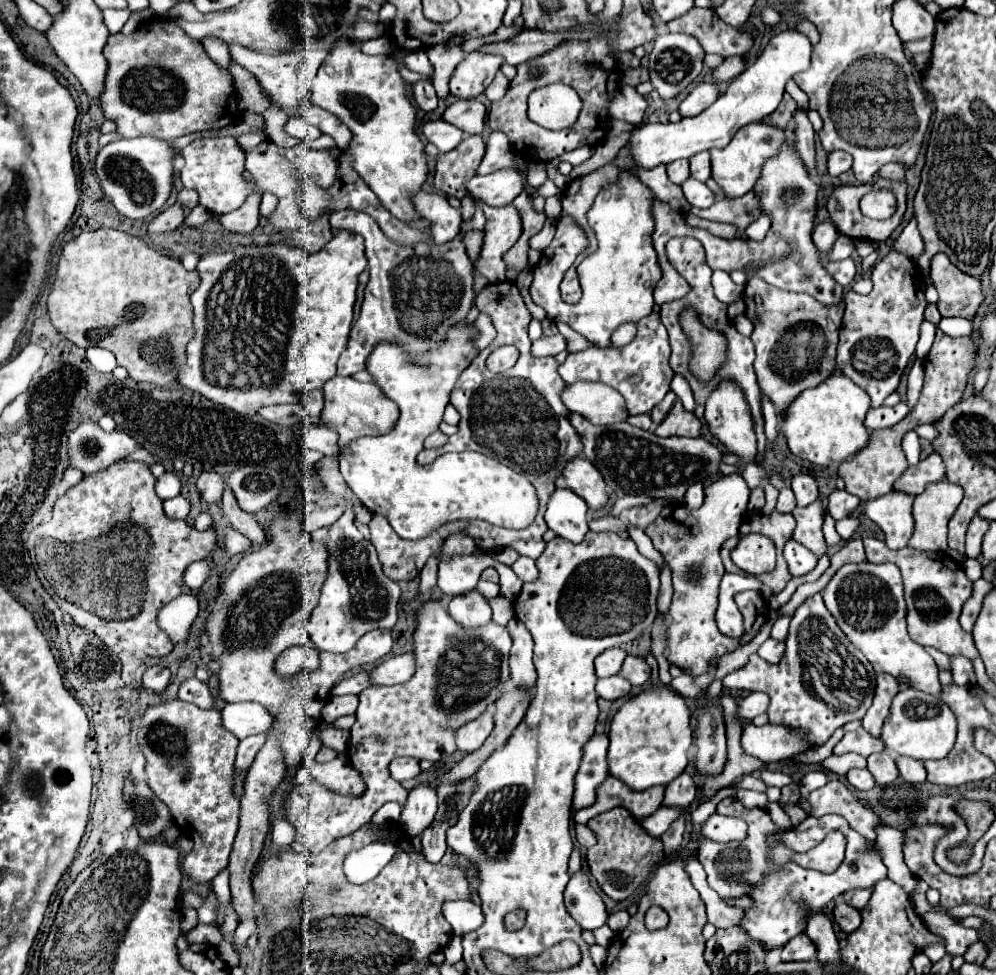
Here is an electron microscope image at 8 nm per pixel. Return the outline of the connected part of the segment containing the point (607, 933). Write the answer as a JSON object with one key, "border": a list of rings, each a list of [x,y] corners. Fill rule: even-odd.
{"border":[[[602,926],[602,928],[594,930],[594,938],[596,938],[596,944],[600,944],[600,946],[606,948],[610,944],[610,940],[614,938],[614,932],[608,926]]]}

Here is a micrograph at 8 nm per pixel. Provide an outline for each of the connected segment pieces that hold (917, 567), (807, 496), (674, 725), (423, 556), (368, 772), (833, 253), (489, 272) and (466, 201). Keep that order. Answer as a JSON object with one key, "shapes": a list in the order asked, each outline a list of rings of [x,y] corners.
{"shapes":[[[[864,538],[864,550],[868,562],[894,562],[900,568],[904,580],[904,596],[908,604],[908,634],[914,642],[918,642],[920,646],[934,646],[948,656],[962,654],[970,660],[978,656],[972,634],[964,632],[958,624],[960,610],[972,594],[972,582],[966,578],[960,562],[952,560],[944,552],[918,552],[914,548],[890,550],[882,540],[876,538]]],[[[798,474],[792,478],[792,490],[796,494],[798,506],[808,506],[818,498],[816,480],[810,474]]],[[[670,686],[650,688],[622,704],[612,720],[608,738],[608,772],[614,778],[638,792],[652,786],[668,786],[688,764],[688,748],[692,744],[690,712],[682,696]]],[[[378,514],[372,518],[372,522],[370,522],[368,526],[370,526],[370,540],[372,540],[372,544],[374,544],[376,552],[378,552],[378,560],[380,560],[380,564],[382,564],[382,570],[384,570],[384,574],[386,574],[390,580],[394,580],[394,582],[414,580],[414,578],[420,574],[420,570],[424,568],[426,560],[442,548],[444,540],[446,540],[448,534],[450,534],[450,526],[442,526],[440,530],[436,530],[436,532],[430,534],[428,538],[424,538],[422,542],[408,542],[408,540],[400,538],[400,536],[392,530],[392,526],[388,526],[388,520],[386,520],[386,518],[380,518]]],[[[438,600],[424,602],[422,610],[418,610],[418,630],[414,634],[414,654],[416,654],[416,674],[406,684],[396,686],[372,686],[358,694],[358,712],[356,722],[352,726],[352,738],[348,746],[348,760],[356,770],[364,774],[364,782],[368,790],[360,798],[344,798],[338,794],[332,794],[318,786],[318,782],[310,782],[306,786],[294,786],[294,790],[288,794],[284,802],[284,820],[290,822],[296,830],[296,842],[306,848],[306,852],[318,854],[324,850],[330,842],[334,842],[340,836],[348,836],[370,822],[374,812],[390,802],[396,800],[400,804],[406,802],[408,792],[397,781],[392,779],[388,772],[388,764],[392,758],[398,756],[414,756],[420,760],[438,760],[444,762],[456,752],[454,744],[454,730],[458,730],[462,724],[478,718],[490,704],[494,704],[504,684],[510,680],[506,678],[508,672],[508,652],[512,646],[512,636],[504,626],[498,626],[496,622],[490,622],[484,626],[484,630],[464,630],[448,618],[446,608]]],[[[838,236],[838,240],[834,242],[834,246],[830,248],[830,252],[818,252],[818,258],[822,260],[822,262],[828,262],[828,260],[842,260],[842,258],[848,258],[850,254],[852,254],[852,250],[854,250],[854,244],[852,244],[852,240],[848,238],[848,236]]],[[[475,201],[475,205],[486,214],[486,228],[484,246],[478,262],[474,262],[474,268],[492,284],[500,284],[506,280],[506,264],[502,256],[522,236],[522,218],[512,204],[488,206],[482,201]]],[[[480,134],[466,136],[460,146],[456,146],[456,150],[440,154],[436,160],[434,186],[440,192],[456,196],[462,202],[462,218],[466,222],[474,214],[474,202],[466,190],[466,182],[476,174],[476,168],[484,158],[484,150],[486,144]]]]}

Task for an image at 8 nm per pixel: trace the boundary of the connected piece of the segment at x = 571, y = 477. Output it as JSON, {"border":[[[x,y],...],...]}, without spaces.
{"border":[[[586,458],[570,460],[564,466],[560,478],[556,480],[556,486],[568,488],[574,494],[578,494],[580,498],[584,498],[584,502],[590,506],[590,510],[600,510],[608,502],[606,482],[604,482],[602,474]]]}

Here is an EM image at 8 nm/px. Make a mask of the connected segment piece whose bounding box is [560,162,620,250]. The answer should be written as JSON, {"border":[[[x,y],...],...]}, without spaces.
{"border":[[[614,162],[594,170],[592,174],[586,174],[582,178],[572,180],[564,192],[562,192],[562,212],[560,216],[570,216],[588,236],[590,246],[586,250],[596,250],[596,240],[592,238],[592,230],[586,224],[586,210],[594,202],[596,192],[602,190],[602,186],[608,186],[618,180],[618,166]]]}

